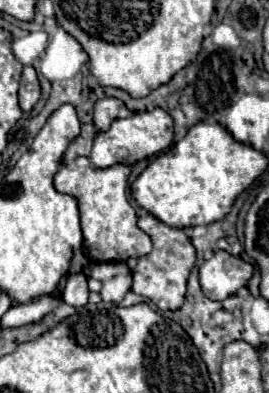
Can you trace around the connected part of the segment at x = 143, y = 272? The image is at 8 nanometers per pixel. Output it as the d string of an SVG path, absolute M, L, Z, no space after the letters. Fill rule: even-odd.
M139 212L137 224L143 232L151 236L153 250L137 260L137 266L133 270L131 292L149 298L159 310L177 310L185 300L187 278L191 268L195 266L195 248L183 230L171 228L147 212Z

